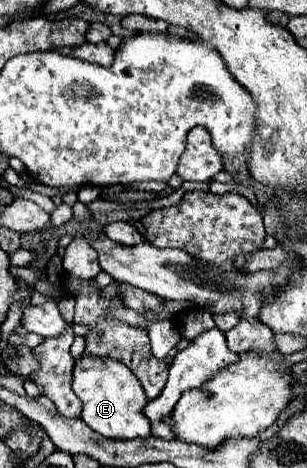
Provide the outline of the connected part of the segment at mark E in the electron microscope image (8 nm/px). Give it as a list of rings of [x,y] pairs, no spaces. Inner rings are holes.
[[[82,354],[74,366],[72,388],[84,404],[82,420],[94,432],[102,434],[104,438],[112,438],[112,440],[116,440],[116,438],[132,440],[132,438],[150,436],[150,420],[144,416],[144,406],[148,404],[148,398],[138,382],[138,378],[122,362]]]

